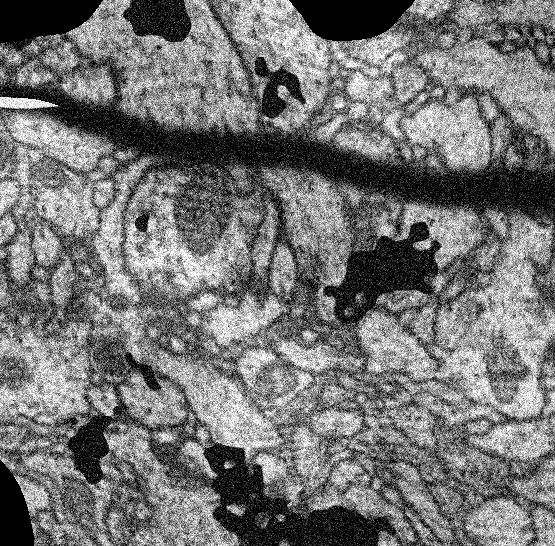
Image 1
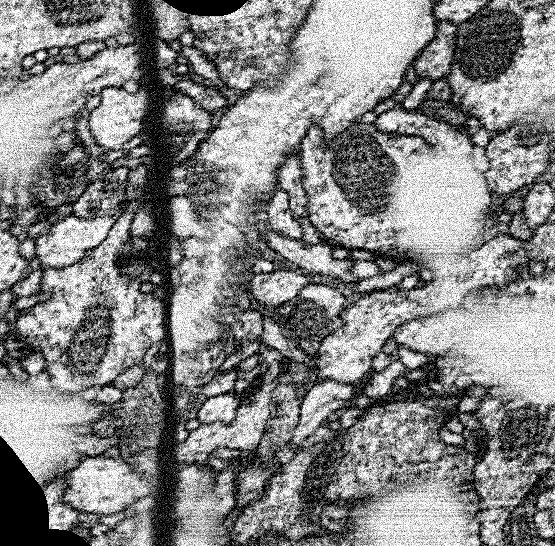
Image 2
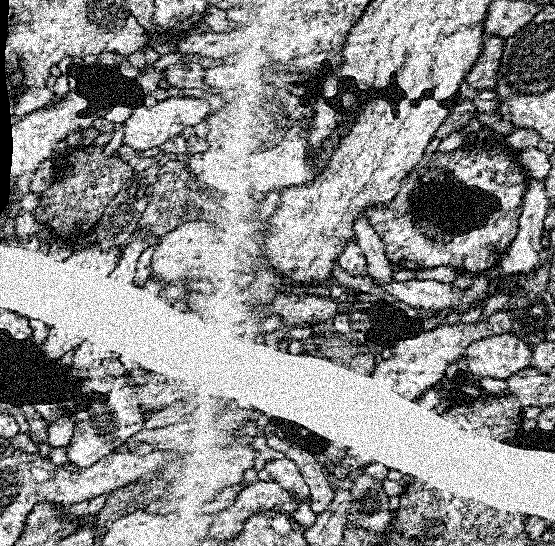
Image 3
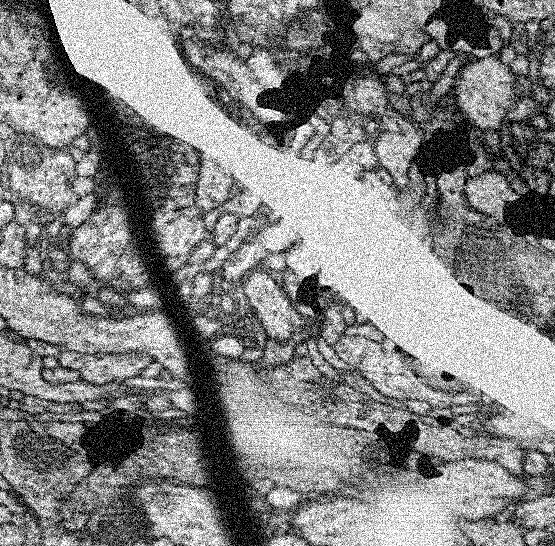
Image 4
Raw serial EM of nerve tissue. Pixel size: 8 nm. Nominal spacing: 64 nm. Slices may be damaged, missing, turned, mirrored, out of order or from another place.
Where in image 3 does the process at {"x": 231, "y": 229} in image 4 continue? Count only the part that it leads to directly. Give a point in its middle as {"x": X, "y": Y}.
{"x": 352, "y": 261}

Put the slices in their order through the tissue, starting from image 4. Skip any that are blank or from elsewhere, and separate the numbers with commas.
4, 2, 1, 3

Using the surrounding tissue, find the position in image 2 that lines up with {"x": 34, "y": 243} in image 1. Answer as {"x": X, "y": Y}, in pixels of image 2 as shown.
{"x": 552, "y": 197}

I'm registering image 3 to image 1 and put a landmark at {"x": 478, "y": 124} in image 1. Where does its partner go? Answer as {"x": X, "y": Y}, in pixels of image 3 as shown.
{"x": 129, "y": 120}

